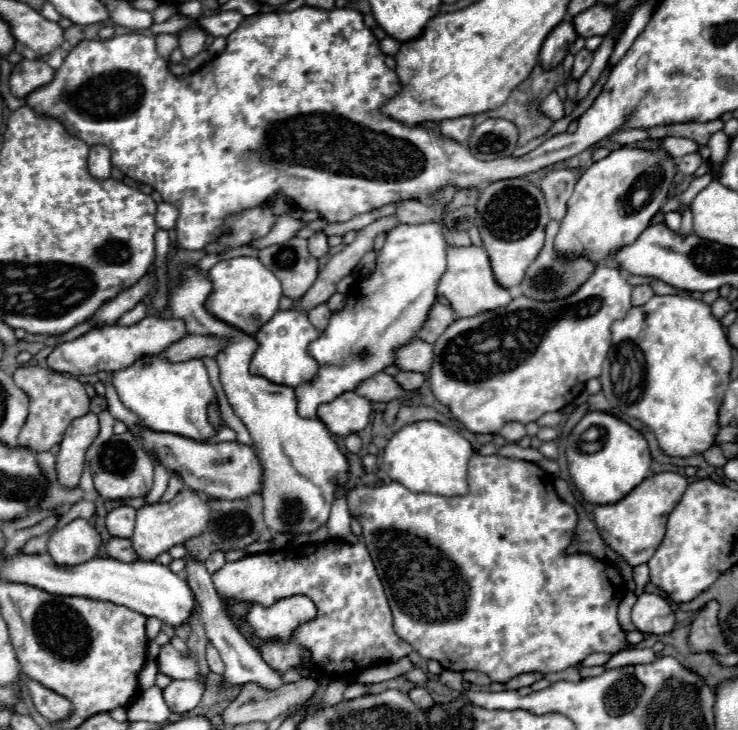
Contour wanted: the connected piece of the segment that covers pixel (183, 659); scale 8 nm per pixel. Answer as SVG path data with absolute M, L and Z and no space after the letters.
M170 643L160 647L156 663L158 663L158 671L168 675L170 679L200 679L200 677L206 677L200 671L200 665L192 657L192 653L184 655L184 653L176 651Z

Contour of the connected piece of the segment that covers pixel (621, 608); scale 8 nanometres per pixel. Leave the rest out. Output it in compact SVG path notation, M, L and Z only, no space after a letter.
M630 591L630 593L626 593L626 599L622 599L620 605L618 605L618 621L620 621L620 627L622 627L624 631L634 631L632 621L630 621L632 603L636 603L636 595Z

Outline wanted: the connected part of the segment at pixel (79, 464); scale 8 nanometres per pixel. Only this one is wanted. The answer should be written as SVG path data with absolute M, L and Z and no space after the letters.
M86 413L70 423L56 457L58 481L64 487L76 487L84 467L84 455L100 431L98 415Z

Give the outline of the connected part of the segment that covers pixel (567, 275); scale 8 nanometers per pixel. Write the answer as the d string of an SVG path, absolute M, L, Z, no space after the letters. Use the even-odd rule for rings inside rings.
M550 219L548 227L546 227L546 245L540 251L540 255L536 257L536 261L528 267L522 283L520 283L520 291L522 295L528 295L532 299L560 299L560 297L568 297L572 291L576 291L584 281L588 281L588 277L592 275L592 271L596 269L594 263L584 263L584 259L576 259L576 263L560 263L560 259L556 259L556 253L552 251L552 239L556 237L558 231L558 221Z

